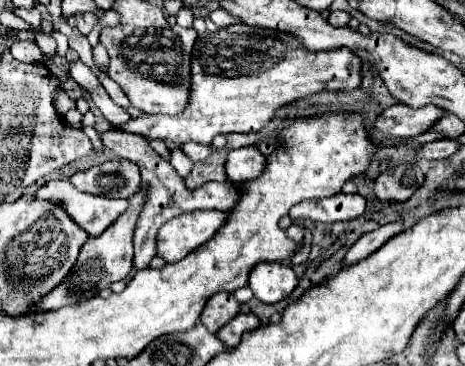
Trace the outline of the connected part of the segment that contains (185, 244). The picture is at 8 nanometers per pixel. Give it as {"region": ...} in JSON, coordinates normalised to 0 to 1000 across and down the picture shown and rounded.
{"region":[[[465,571],[383,587],[340,637],[340,697],[353,702],[357,719],[378,719],[460,648],[486,604],[490,582]]]}

